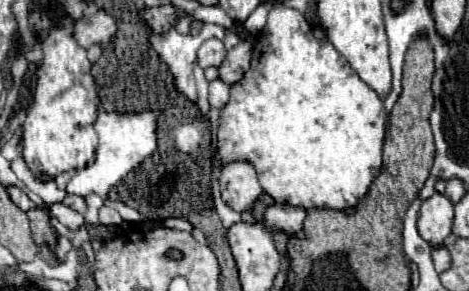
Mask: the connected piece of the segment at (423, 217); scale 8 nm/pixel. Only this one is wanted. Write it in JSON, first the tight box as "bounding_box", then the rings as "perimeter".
{"bounding_box":[417,192,453,246],"perimeter":[[[435,192],[431,198],[423,200],[423,206],[419,210],[417,228],[419,234],[431,244],[439,246],[445,242],[445,238],[451,234],[453,226],[453,202],[445,196]]]}

